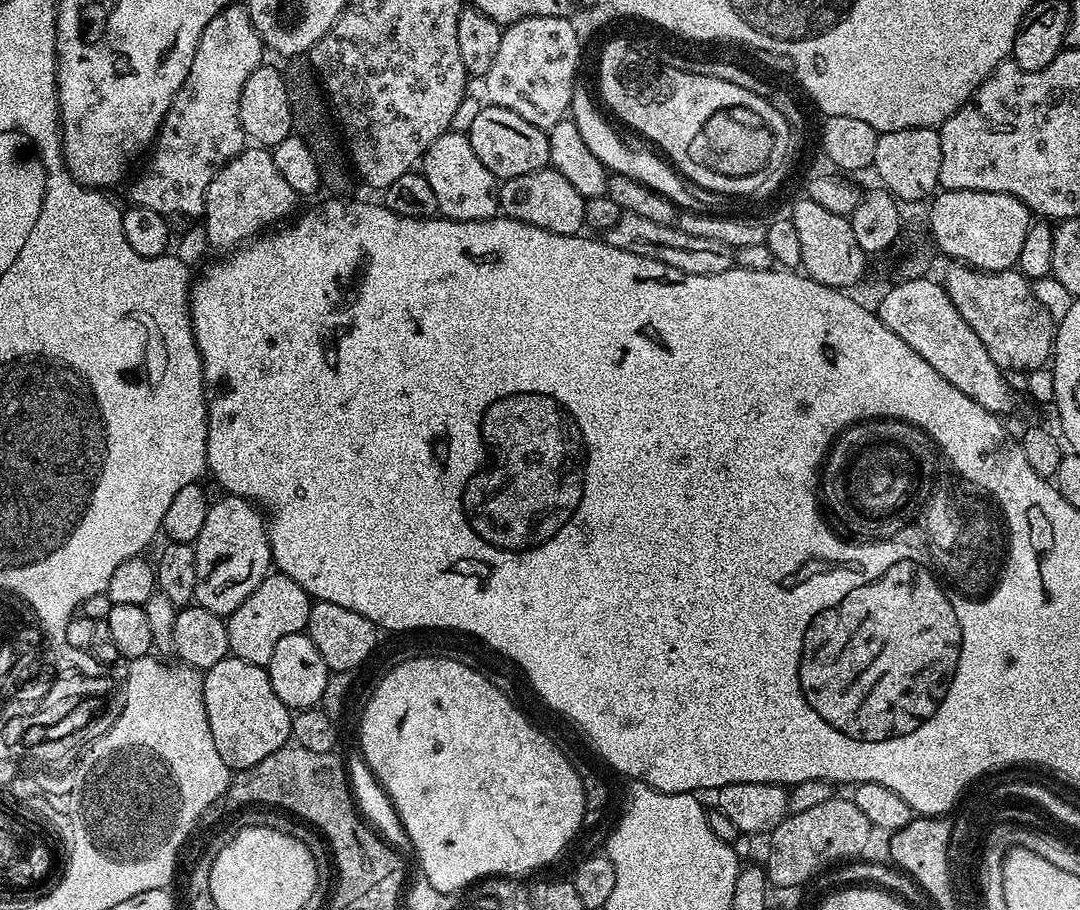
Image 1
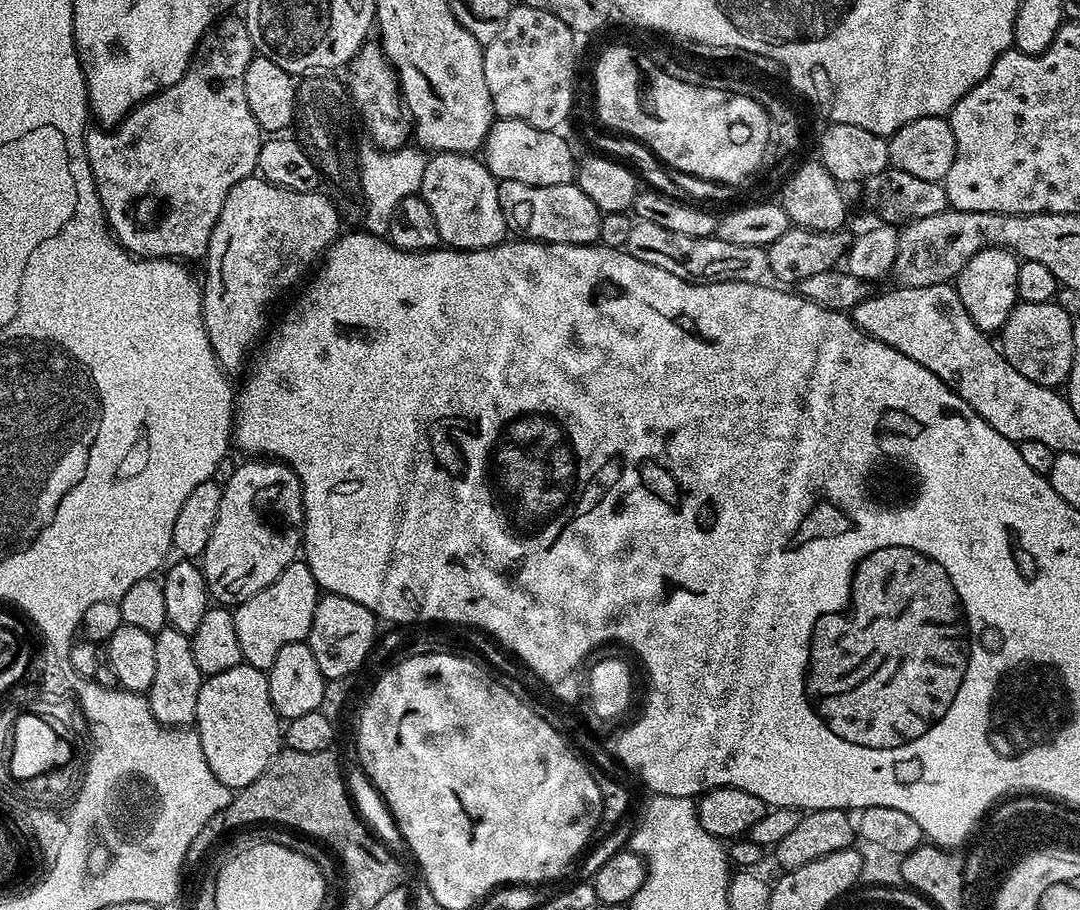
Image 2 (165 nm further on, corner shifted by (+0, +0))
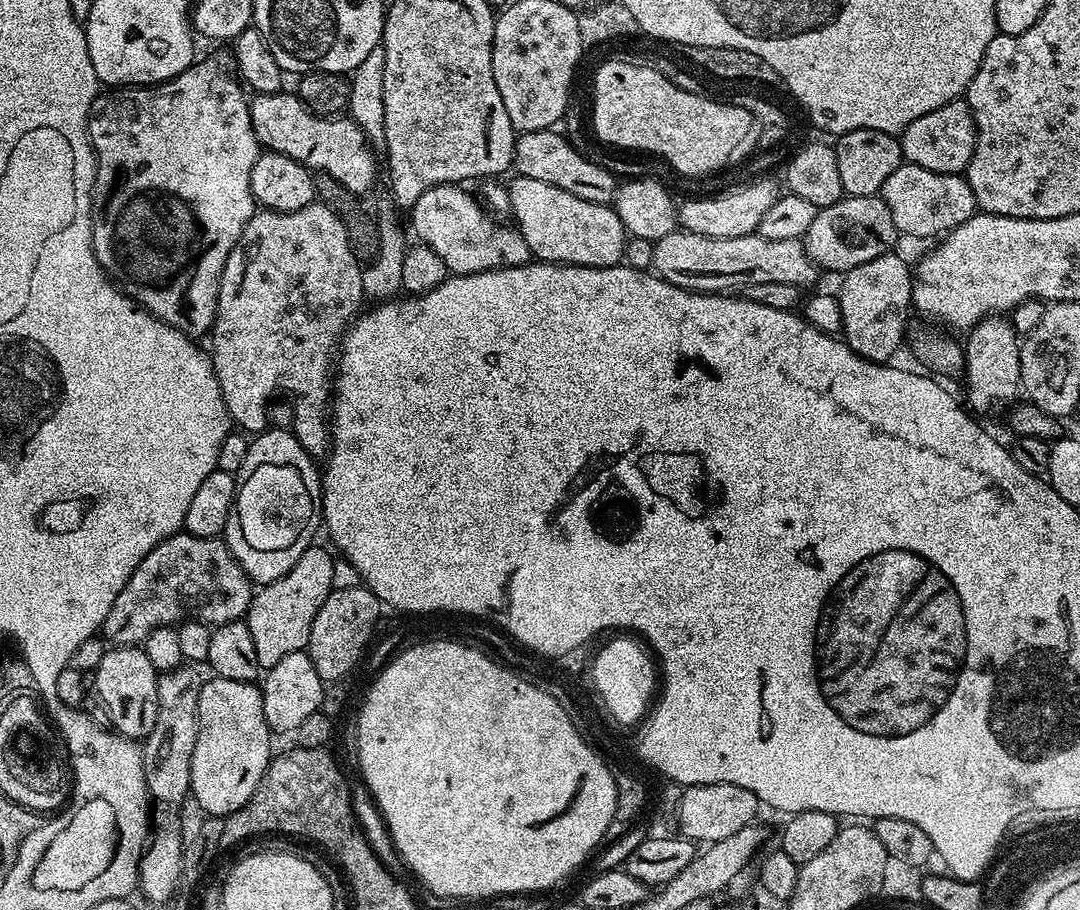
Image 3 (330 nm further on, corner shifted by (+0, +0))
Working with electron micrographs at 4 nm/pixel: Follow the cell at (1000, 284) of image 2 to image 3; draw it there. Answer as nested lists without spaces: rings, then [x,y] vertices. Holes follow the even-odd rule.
[[[1003,315],[987,316],[967,329],[968,341],[963,341],[963,379],[968,379],[968,404],[973,413],[988,412],[1007,400],[1017,399],[1016,391],[1021,391],[1020,383],[1020,342],[1021,337],[1014,330],[1011,319]]]

